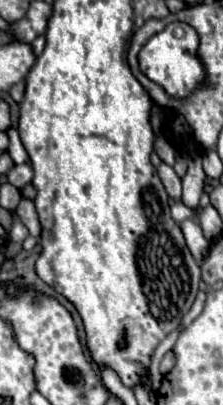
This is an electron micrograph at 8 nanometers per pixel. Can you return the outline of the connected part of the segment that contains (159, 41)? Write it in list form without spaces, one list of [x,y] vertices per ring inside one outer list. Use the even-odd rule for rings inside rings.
[[[173,22],[173,24],[165,26],[165,30],[155,34],[143,46],[143,50],[139,52],[141,70],[145,72],[147,78],[161,84],[169,92],[169,96],[185,98],[185,96],[189,96],[193,92],[193,88],[201,86],[203,80],[205,80],[205,70],[201,68],[201,62],[197,60],[197,44],[199,44],[199,38],[197,38],[195,30],[189,24]],[[177,28],[183,30],[183,36],[175,36]]]

